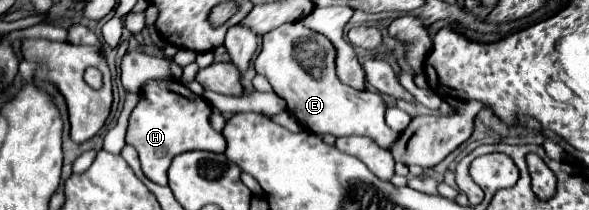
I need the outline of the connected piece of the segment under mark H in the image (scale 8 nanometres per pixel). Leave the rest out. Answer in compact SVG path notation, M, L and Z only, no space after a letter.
M148 81L148 83L144 83L140 103L138 103L138 105L134 107L134 111L132 111L130 125L128 125L128 133L126 133L126 141L138 151L138 157L140 157L144 175L146 175L148 179L152 179L154 183L158 183L158 185L168 185L166 173L168 173L170 161L172 161L178 153L194 151L194 149L224 153L226 141L222 139L222 135L220 135L218 131L214 131L214 129L210 127L210 121L208 121L210 113L212 113L212 109L210 109L208 101L202 99L200 95L194 95L192 91L188 91L182 83L176 83L176 81Z

